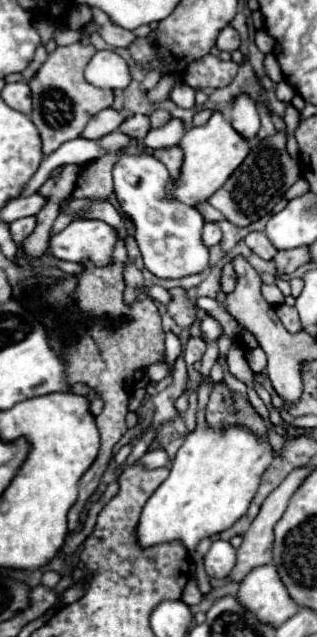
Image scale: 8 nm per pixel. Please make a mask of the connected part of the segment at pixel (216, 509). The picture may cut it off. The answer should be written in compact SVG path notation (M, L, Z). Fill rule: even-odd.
M198 415L198 425L178 449L168 479L152 493L142 509L136 527L138 545L152 547L180 541L188 553L194 553L202 539L230 529L248 511L258 491L260 475L270 463L272 447L266 439L256 439L246 427L212 429L206 419Z

